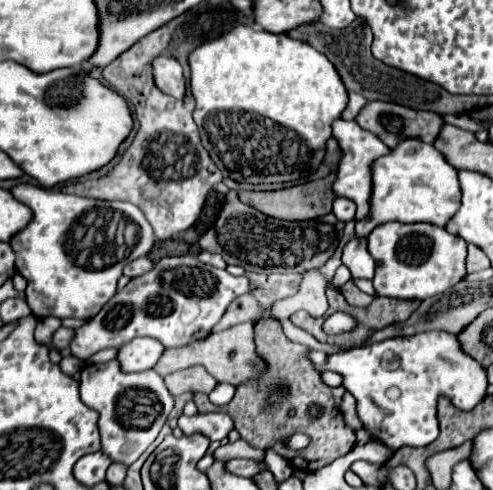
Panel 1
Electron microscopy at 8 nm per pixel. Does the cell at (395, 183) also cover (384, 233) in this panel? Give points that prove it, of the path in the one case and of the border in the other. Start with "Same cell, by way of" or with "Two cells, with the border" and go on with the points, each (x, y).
Two cells, with the border (366, 239), (369, 237), (369, 234), (379, 224), (390, 221), (404, 223), (422, 222), (434, 224), (438, 227), (445, 227)

